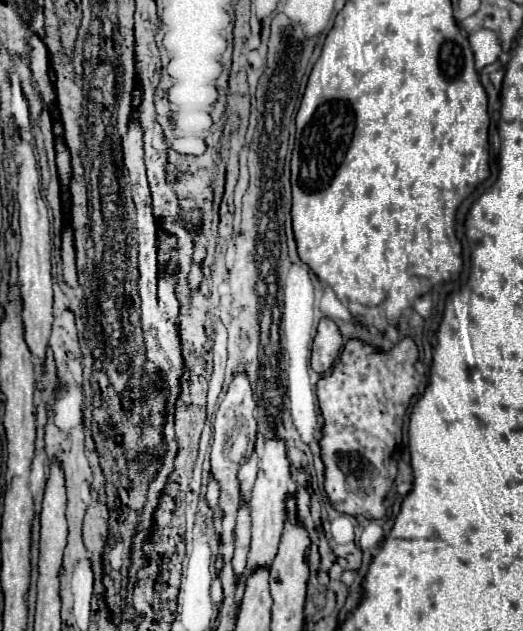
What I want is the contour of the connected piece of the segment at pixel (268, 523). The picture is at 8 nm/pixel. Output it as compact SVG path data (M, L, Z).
M269 440L263 446L263 456L259 462L257 480L251 490L251 550L247 554L247 572L255 572L257 568L271 568L271 562L277 554L279 540L283 534L283 526L287 520L285 512L285 498L287 488L291 488L291 472L289 472L289 460L285 456L285 446L281 440Z

